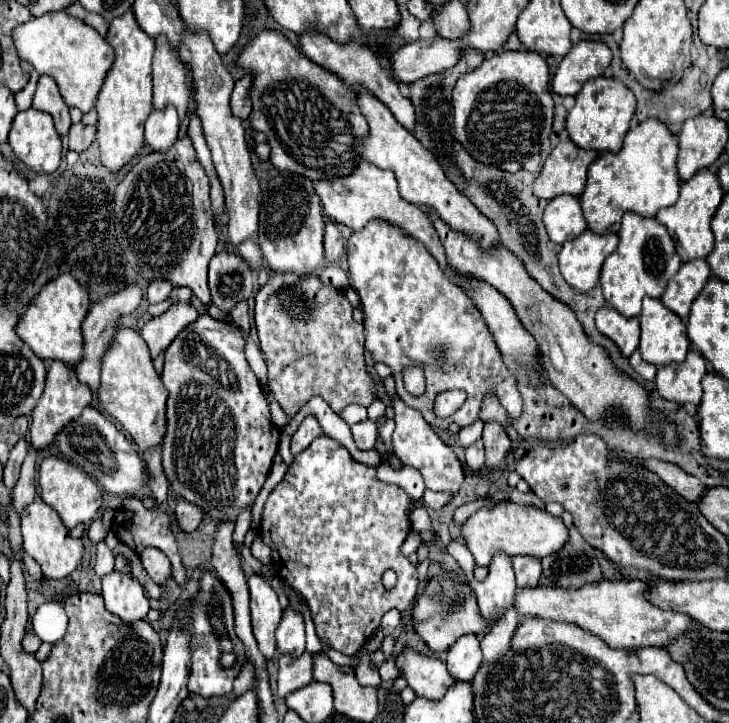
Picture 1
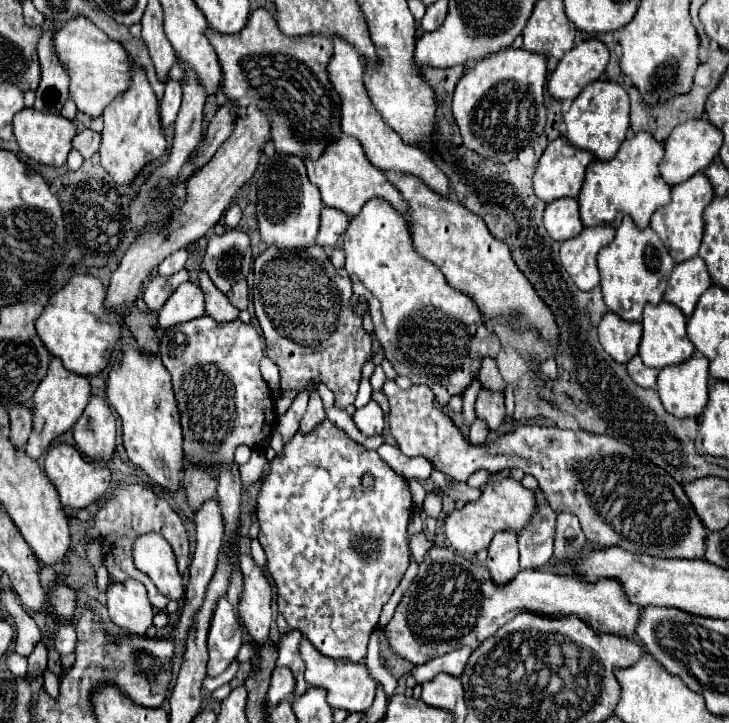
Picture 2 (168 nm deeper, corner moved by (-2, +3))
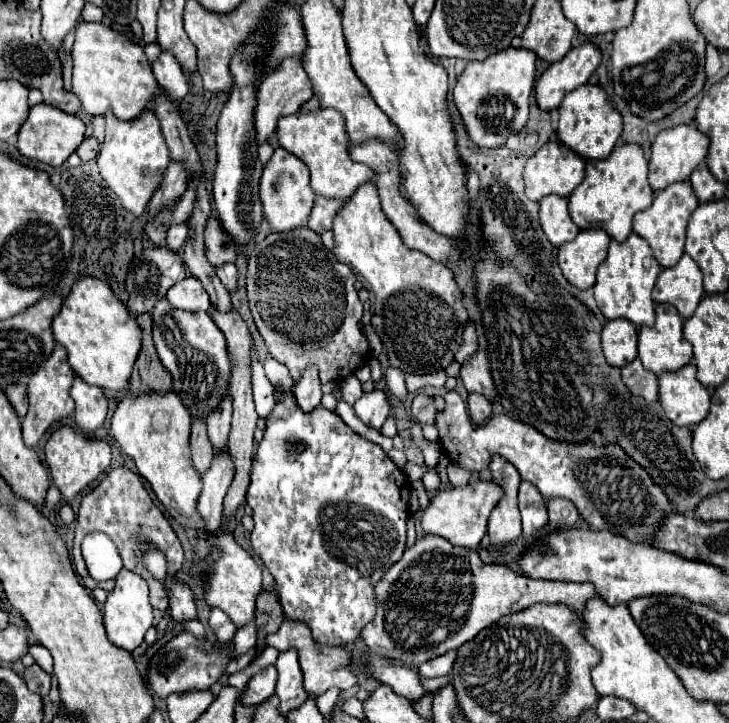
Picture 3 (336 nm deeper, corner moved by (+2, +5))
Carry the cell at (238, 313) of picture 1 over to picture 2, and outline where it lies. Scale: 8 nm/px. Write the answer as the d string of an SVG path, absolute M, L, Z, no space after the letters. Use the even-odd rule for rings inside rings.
M246 281L236 283L236 285L232 287L232 293L228 293L228 299L230 299L230 303L232 303L236 309L244 311L244 309L248 307L248 287L246 287Z

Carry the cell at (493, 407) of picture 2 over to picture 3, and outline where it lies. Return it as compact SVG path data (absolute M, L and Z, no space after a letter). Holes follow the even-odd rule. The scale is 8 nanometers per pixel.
M482 347L460 367L460 379L466 391L484 393L488 399L494 399L494 383L488 367L488 355Z

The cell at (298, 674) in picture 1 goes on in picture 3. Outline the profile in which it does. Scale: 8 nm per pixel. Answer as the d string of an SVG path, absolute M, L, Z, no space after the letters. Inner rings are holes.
M270 665L246 681L246 687L240 693L240 703L258 705L266 701L270 695L274 695L274 687L276 687L276 667Z

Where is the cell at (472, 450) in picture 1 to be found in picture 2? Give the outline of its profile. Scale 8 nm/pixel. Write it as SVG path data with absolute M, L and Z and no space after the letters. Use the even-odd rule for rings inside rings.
M476 419L476 421L472 423L472 427L470 427L470 443L482 445L482 443L486 441L486 437L488 437L488 425L486 425L484 421Z

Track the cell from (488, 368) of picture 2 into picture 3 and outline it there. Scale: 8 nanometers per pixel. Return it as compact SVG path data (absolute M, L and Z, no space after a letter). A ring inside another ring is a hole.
M468 319L468 327L464 327L464 343L456 351L456 361L464 363L476 351L476 347L478 347L478 343L476 343L476 327L474 327L474 321Z

